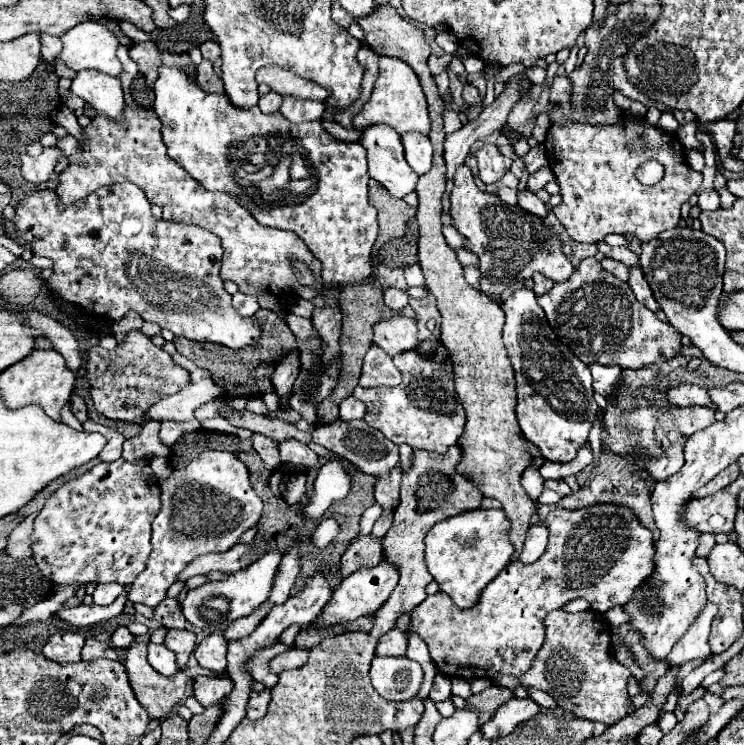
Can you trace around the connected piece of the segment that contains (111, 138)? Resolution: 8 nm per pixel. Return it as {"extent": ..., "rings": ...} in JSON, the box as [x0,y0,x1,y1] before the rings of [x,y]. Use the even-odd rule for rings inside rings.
{"extent":[56,106,320,314],"rings":[[[124,106],[122,120],[110,120],[108,116],[96,114],[92,124],[84,128],[86,140],[80,140],[80,154],[68,156],[68,168],[60,174],[60,184],[56,194],[60,198],[60,210],[76,200],[82,200],[90,192],[110,184],[110,182],[132,182],[148,198],[150,204],[162,208],[162,218],[176,224],[194,224],[212,234],[222,242],[222,268],[220,278],[238,284],[238,290],[258,298],[262,308],[276,314],[284,312],[284,300],[290,292],[290,280],[294,280],[290,256],[304,260],[314,272],[320,272],[320,262],[308,252],[302,240],[278,228],[268,228],[258,224],[246,208],[242,208],[230,194],[208,192],[202,184],[196,184],[192,176],[184,172],[174,160],[168,160],[166,148],[160,136],[162,122],[154,110],[142,106]]]}

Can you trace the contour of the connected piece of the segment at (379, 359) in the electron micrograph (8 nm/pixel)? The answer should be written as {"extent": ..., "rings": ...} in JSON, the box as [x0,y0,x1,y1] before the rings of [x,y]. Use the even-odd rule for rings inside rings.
{"extent":[358,348,402,388],"rings":[[[370,348],[362,362],[362,376],[358,384],[362,388],[376,388],[376,386],[396,386],[402,380],[398,368],[392,364],[392,358],[384,356],[380,348]]]}

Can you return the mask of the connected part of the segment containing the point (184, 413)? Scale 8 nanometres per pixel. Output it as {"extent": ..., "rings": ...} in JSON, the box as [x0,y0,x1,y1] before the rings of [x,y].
{"extent":[148,354,222,420],"rings":[[[182,354],[172,356],[182,368],[186,368],[192,378],[190,378],[190,386],[180,390],[174,396],[168,396],[164,400],[160,400],[158,404],[154,404],[148,412],[148,418],[152,420],[190,420],[194,418],[194,410],[206,402],[218,400],[222,398],[222,390],[216,386],[216,382],[212,380],[212,374],[204,368],[198,368],[194,362],[190,362],[188,358],[184,358]]]}

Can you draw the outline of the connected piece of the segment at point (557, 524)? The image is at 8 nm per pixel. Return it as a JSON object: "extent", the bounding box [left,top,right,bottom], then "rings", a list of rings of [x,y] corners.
{"extent":[410,504,656,680],"rings":[[[594,504],[594,506],[588,506],[588,508],[576,508],[576,510],[554,508],[554,510],[548,514],[548,518],[544,520],[544,524],[546,524],[546,528],[550,530],[546,552],[544,552],[534,564],[518,564],[518,562],[508,564],[508,568],[504,568],[504,570],[484,588],[484,592],[480,594],[480,600],[478,600],[472,608],[466,608],[466,610],[456,608],[456,604],[452,604],[452,598],[450,598],[450,596],[444,596],[444,592],[438,592],[438,594],[434,594],[434,596],[428,596],[420,606],[416,606],[416,608],[410,612],[410,620],[412,620],[412,622],[410,622],[410,632],[418,634],[418,636],[428,644],[430,658],[432,658],[432,662],[436,664],[438,672],[442,672],[442,674],[446,674],[446,676],[450,676],[450,678],[456,676],[456,678],[464,678],[464,680],[492,678],[492,676],[496,676],[496,674],[500,674],[500,672],[502,672],[502,674],[508,674],[508,676],[522,676],[522,674],[528,672],[528,668],[532,666],[532,660],[534,660],[536,652],[540,650],[540,646],[542,646],[542,642],[544,642],[544,618],[546,618],[548,612],[562,608],[566,602],[570,602],[570,600],[574,600],[574,598],[584,598],[584,600],[592,606],[592,610],[604,614],[604,612],[610,610],[612,606],[618,606],[618,604],[622,606],[622,604],[626,604],[628,600],[632,600],[634,590],[640,588],[640,586],[654,574],[654,570],[656,570],[656,564],[654,564],[654,534],[652,534],[648,528],[644,528],[644,526],[640,524],[638,516],[634,514],[634,510],[630,510],[630,508],[626,508],[626,506],[620,506],[620,504]]]}

